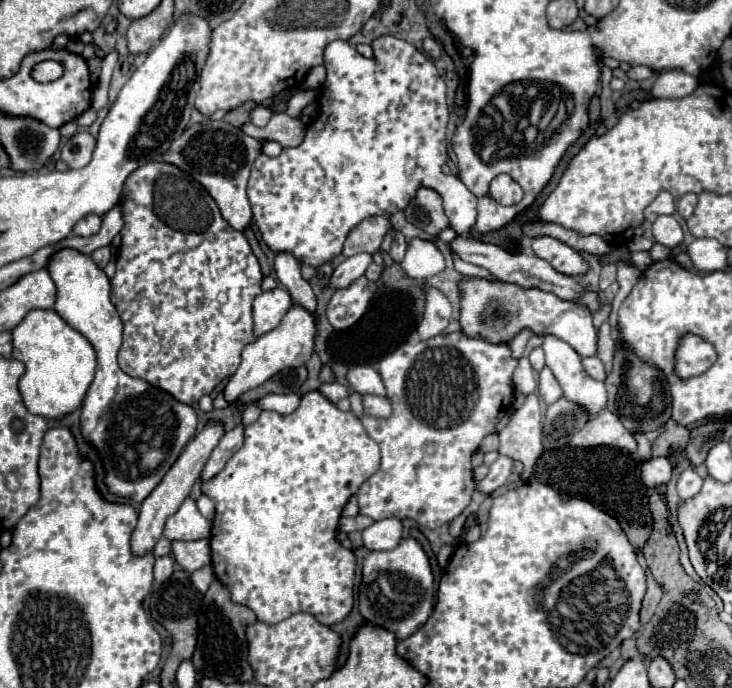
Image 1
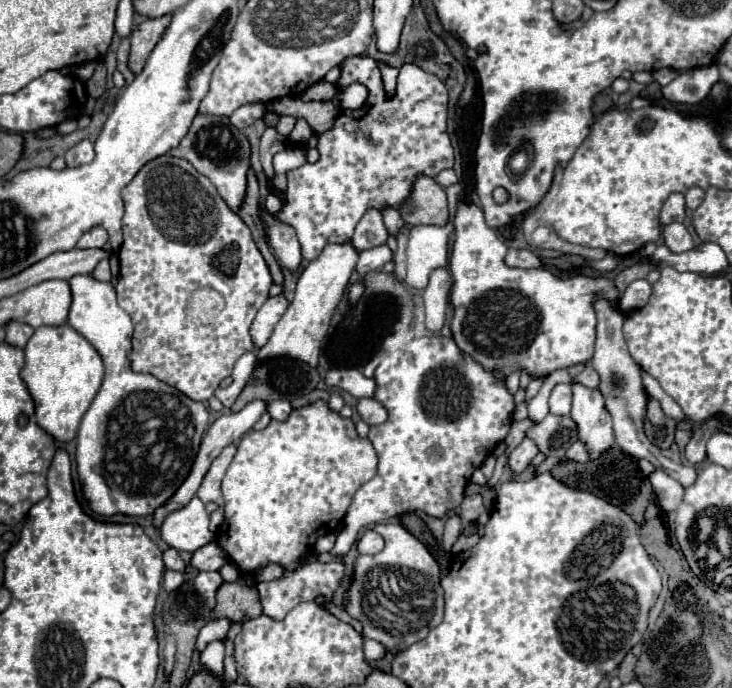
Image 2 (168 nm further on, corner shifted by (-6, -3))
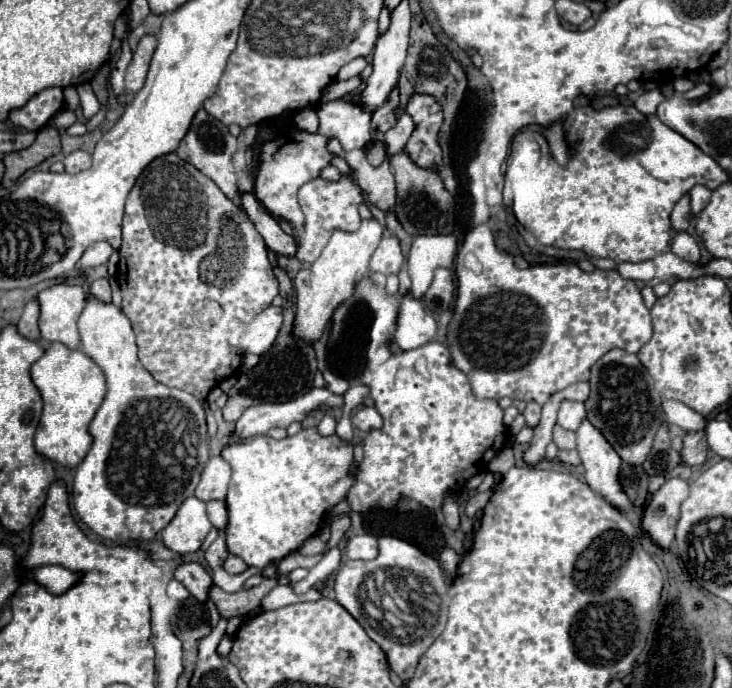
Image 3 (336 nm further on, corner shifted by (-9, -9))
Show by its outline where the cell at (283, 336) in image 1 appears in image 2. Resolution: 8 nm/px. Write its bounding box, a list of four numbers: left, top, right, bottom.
[259,242,359,368]

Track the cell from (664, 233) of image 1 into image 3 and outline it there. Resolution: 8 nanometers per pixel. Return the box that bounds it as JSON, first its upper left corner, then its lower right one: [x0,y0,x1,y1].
[670,232,700,262]

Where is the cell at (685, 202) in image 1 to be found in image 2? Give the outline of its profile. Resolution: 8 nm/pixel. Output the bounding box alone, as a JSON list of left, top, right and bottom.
[685,186,705,210]

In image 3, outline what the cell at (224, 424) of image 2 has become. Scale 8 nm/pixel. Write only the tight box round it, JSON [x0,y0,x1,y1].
[232,388,342,440]

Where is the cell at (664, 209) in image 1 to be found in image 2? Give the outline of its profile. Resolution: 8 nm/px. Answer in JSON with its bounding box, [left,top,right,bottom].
[661,194,685,226]

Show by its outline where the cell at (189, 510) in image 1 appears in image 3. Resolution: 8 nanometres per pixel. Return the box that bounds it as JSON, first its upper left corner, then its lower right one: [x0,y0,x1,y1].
[160,498,212,554]

